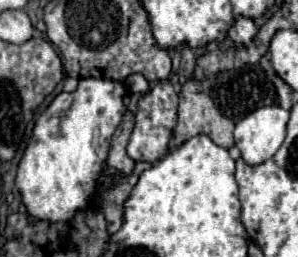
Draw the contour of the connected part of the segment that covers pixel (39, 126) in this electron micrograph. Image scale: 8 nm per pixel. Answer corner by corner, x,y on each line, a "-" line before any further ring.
82,78
74,92
60,92
36,118
16,172
16,188
30,216
48,222
68,222
76,210
90,204
112,134
126,112
126,98
130,98
130,92
122,82

